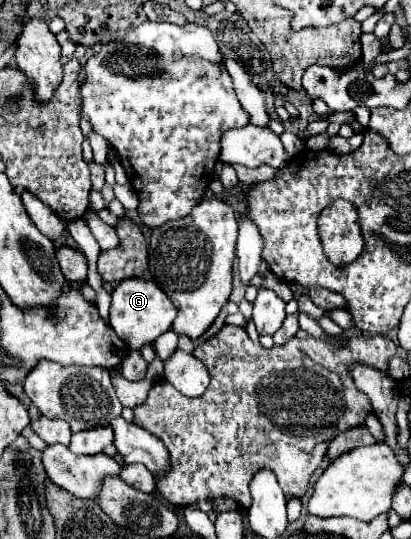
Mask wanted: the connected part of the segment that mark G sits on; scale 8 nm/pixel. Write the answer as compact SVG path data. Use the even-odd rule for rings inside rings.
M140 277L120 281L112 291L112 305L110 305L110 325L118 333L122 341L130 349L140 349L146 343L152 343L162 333L166 333L176 319L176 307L166 297L166 293L154 283Z

